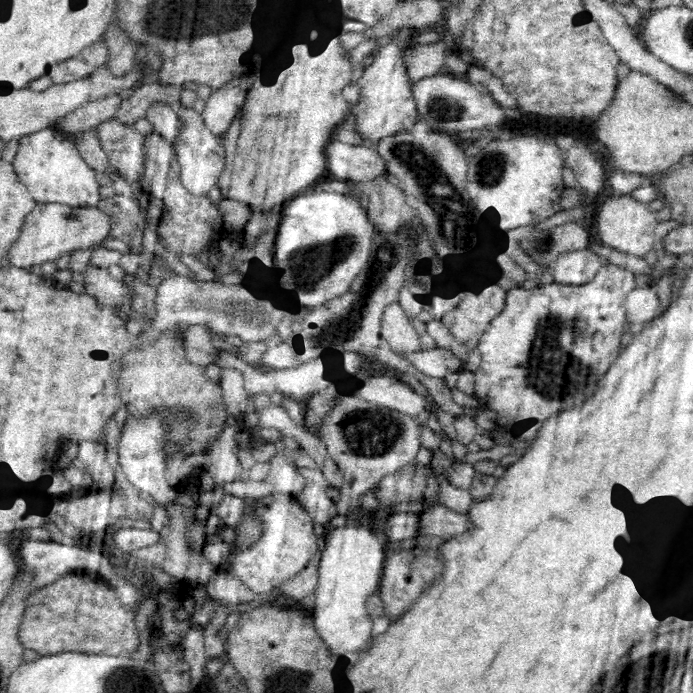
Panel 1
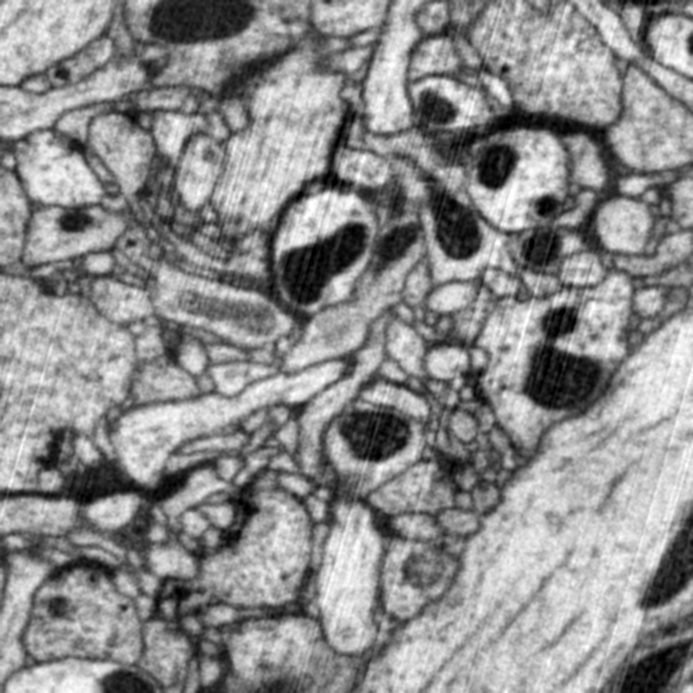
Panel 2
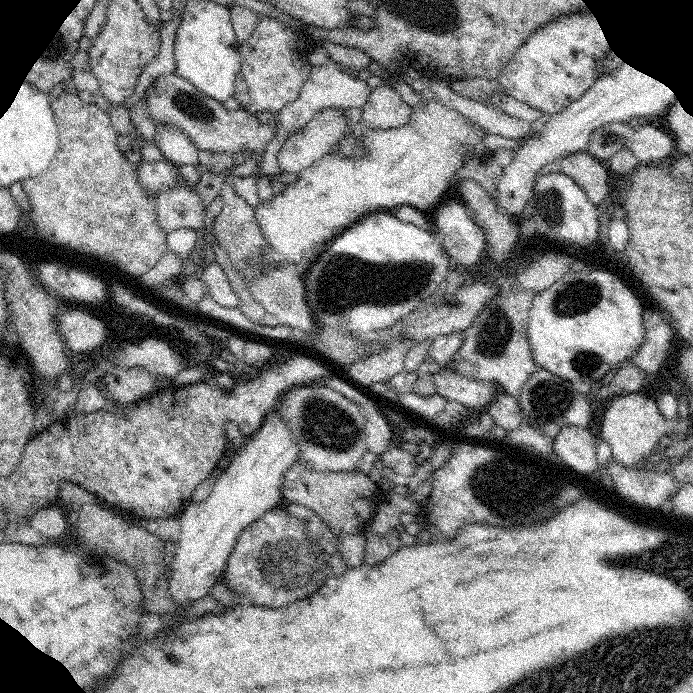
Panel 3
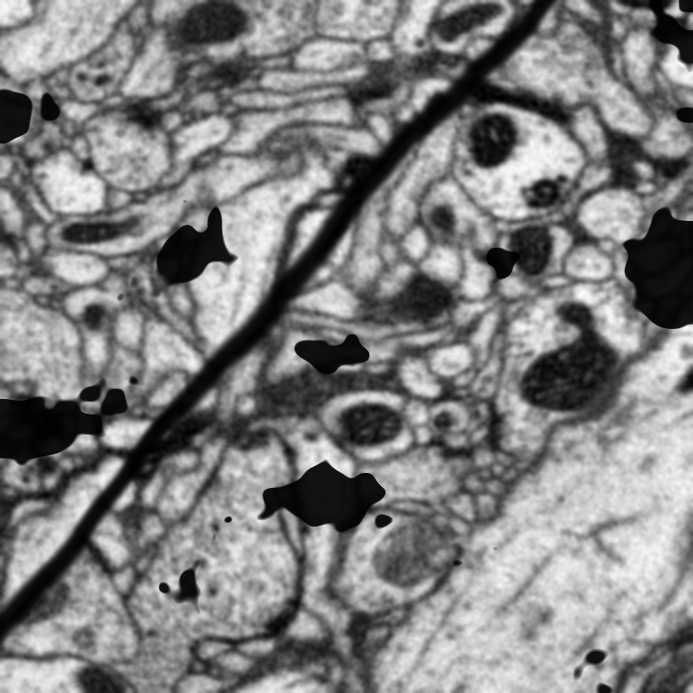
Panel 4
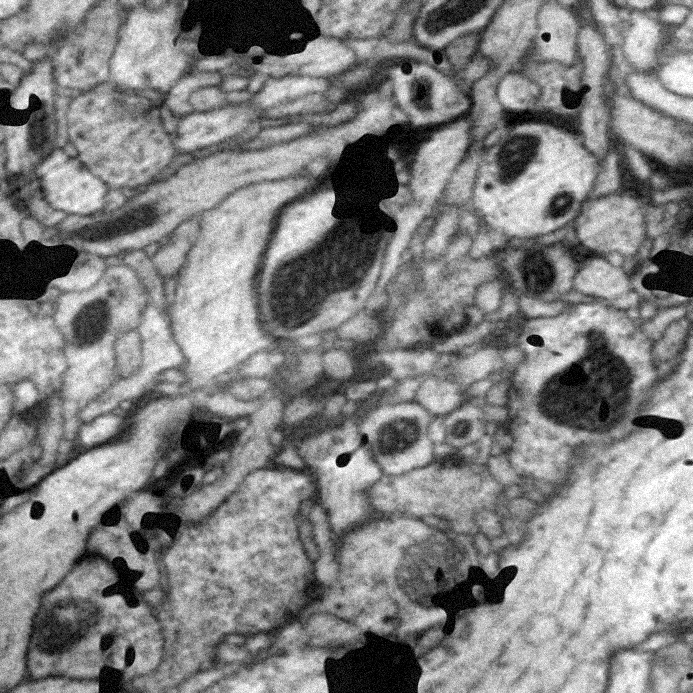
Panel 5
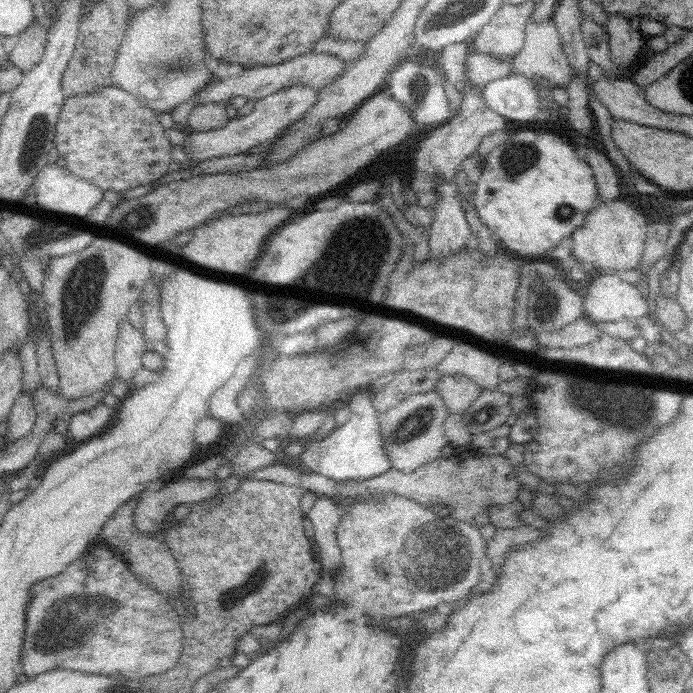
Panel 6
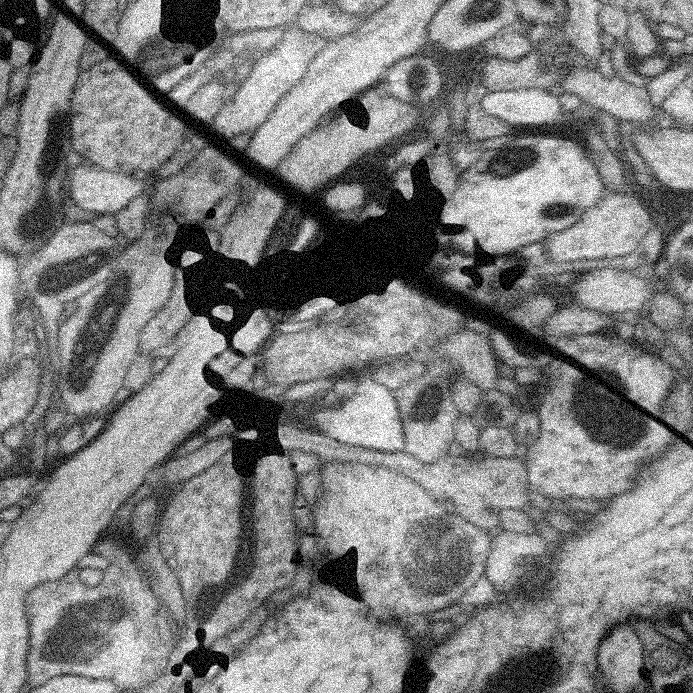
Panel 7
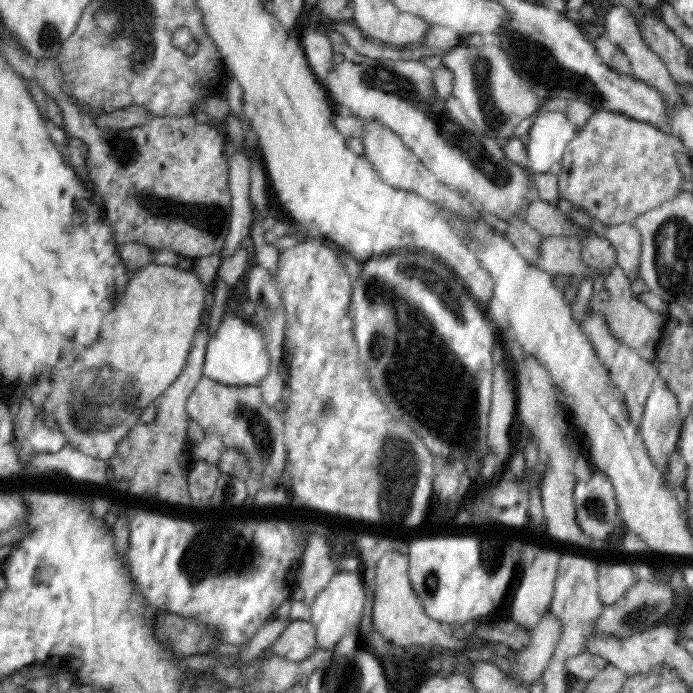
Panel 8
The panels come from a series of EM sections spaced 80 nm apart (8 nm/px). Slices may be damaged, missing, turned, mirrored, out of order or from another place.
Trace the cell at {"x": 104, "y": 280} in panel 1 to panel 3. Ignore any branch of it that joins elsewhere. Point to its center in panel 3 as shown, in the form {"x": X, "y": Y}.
{"x": 178, "y": 206}

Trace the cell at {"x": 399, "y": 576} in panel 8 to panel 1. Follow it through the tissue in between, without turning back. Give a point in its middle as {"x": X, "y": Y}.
{"x": 627, "y": 225}

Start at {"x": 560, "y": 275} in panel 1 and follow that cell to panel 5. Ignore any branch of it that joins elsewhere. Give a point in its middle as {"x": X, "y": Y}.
{"x": 598, "y": 279}

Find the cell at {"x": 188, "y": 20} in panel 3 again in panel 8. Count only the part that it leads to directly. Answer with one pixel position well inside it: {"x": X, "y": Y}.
{"x": 546, "y": 138}

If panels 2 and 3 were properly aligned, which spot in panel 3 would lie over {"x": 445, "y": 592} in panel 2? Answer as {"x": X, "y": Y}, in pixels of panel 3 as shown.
{"x": 288, "y": 593}

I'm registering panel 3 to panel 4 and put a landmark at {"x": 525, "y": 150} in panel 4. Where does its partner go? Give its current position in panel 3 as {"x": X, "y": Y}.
{"x": 602, "y": 321}

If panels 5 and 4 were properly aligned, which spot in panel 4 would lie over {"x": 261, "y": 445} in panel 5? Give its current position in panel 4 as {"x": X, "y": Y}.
{"x": 231, "y": 425}

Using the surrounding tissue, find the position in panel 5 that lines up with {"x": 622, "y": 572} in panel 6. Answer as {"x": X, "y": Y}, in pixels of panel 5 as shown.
{"x": 618, "y": 573}

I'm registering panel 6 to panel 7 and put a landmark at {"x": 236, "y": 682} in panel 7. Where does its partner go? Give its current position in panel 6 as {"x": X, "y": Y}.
{"x": 261, "y": 679}

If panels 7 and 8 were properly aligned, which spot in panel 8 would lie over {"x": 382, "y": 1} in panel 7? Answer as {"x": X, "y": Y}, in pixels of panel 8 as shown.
{"x": 667, "y": 485}

